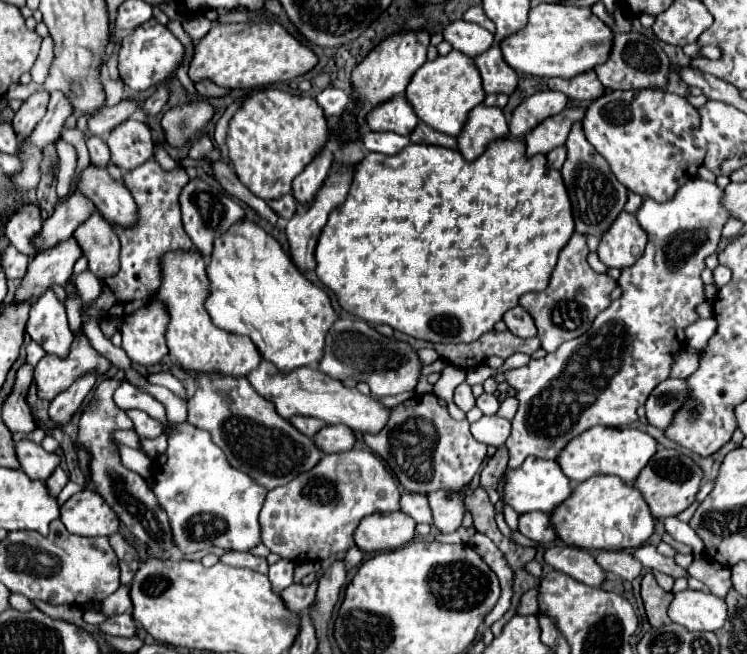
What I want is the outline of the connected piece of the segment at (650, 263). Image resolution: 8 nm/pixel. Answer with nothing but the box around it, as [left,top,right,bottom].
[493,179,729,469]

